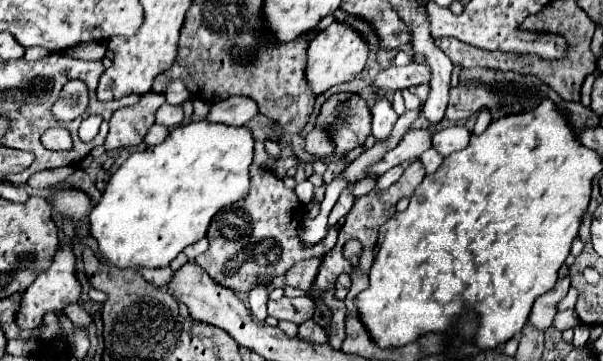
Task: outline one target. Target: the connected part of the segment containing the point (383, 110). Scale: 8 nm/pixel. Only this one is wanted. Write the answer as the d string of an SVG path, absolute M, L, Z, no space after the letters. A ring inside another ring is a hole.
M375 93L375 103L371 107L371 117L373 117L373 137L377 141L387 139L395 121L397 121L397 113L393 111L391 101L385 95Z

